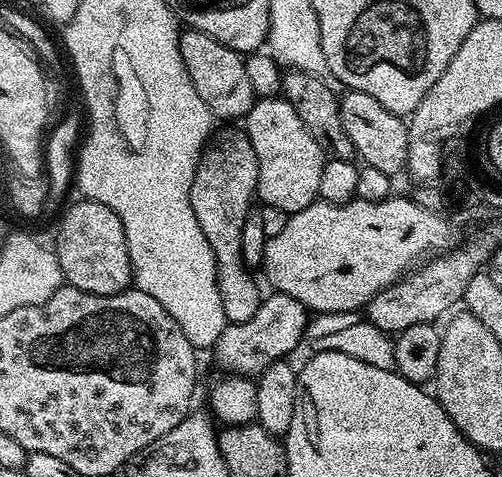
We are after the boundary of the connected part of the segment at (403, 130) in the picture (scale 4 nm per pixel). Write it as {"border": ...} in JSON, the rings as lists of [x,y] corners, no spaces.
{"border":[[[354,89],[345,94],[340,97],[340,118],[346,135],[350,135],[350,143],[356,148],[356,157],[364,165],[389,175],[396,175],[399,169],[401,172],[408,163],[408,126],[405,118],[401,114],[386,111],[378,99],[362,91]]]}

